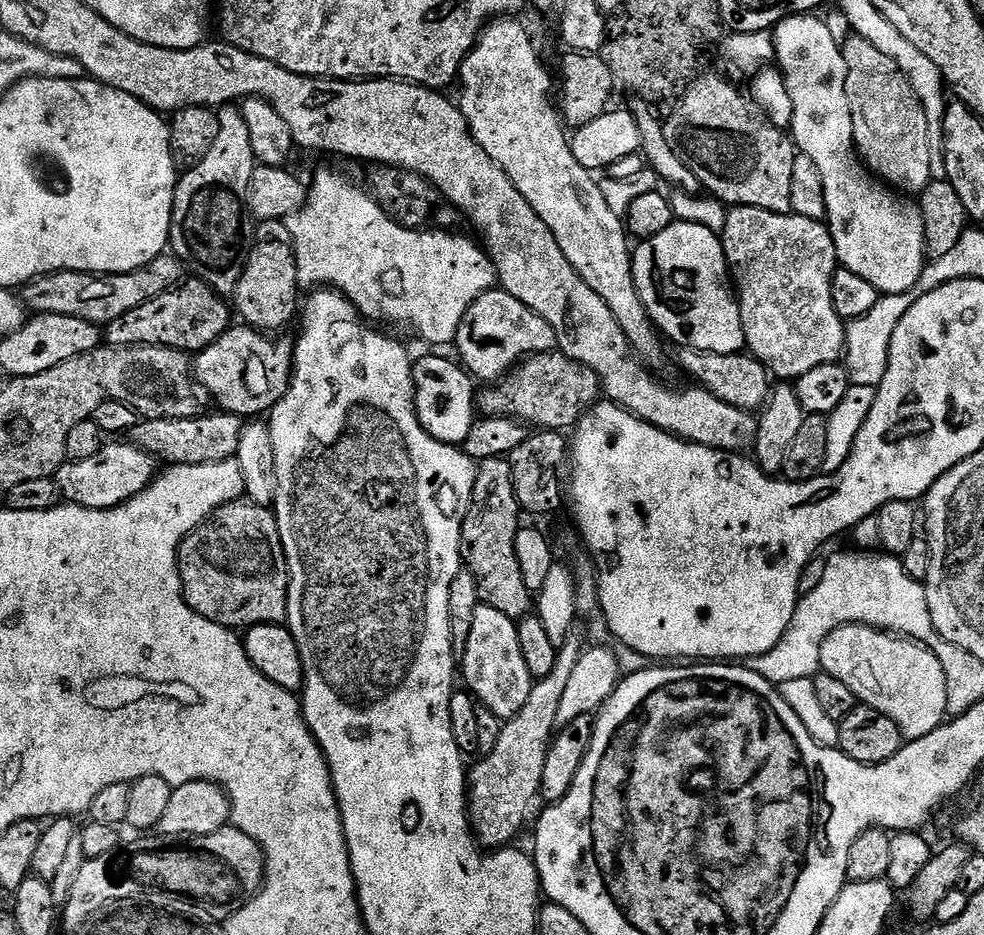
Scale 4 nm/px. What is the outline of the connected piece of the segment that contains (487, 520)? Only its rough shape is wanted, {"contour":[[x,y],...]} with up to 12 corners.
{"contour":[[479,461],[460,559],[480,603],[514,621],[534,608],[514,538],[512,461]]}

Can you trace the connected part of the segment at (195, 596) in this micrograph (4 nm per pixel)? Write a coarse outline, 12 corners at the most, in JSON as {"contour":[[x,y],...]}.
{"contour":[[223,504],[180,544],[184,600],[233,630],[288,615],[271,507]]}

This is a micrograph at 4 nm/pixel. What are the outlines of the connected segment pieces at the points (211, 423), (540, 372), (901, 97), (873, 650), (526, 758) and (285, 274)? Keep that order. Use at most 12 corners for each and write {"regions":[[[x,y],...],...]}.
{"regions":[[[144,418],[131,443],[169,465],[235,457],[245,421]],[[559,350],[478,396],[484,416],[575,429],[598,374]],[[866,38],[843,41],[856,151],[889,188],[934,180],[908,75]],[[865,624],[822,642],[820,667],[905,741],[945,723],[930,649]],[[556,650],[526,706],[468,772],[468,821],[511,845],[537,803],[558,705],[582,651]],[[283,220],[257,223],[234,312],[265,334],[298,316]]]}

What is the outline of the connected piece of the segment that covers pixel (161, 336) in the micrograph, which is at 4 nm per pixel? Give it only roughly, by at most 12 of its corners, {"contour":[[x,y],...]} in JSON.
{"contour":[[185,279],[106,325],[107,343],[195,354],[230,327],[230,304]]}

